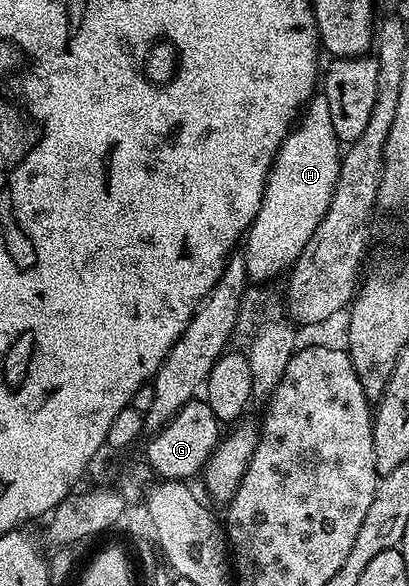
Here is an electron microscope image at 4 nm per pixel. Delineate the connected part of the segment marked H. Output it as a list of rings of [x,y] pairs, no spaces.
[[[323,92],[314,93],[309,99],[300,118],[297,119],[283,144],[277,149],[273,166],[269,170],[269,179],[265,182],[263,200],[255,220],[249,225],[247,237],[243,242],[243,257],[249,273],[250,283],[269,282],[286,273],[296,262],[297,257],[307,248],[307,244],[315,236],[315,228],[327,216],[327,208],[333,199],[335,184],[341,171],[342,143],[337,141],[335,128],[331,124],[331,107],[327,104],[327,96]]]

